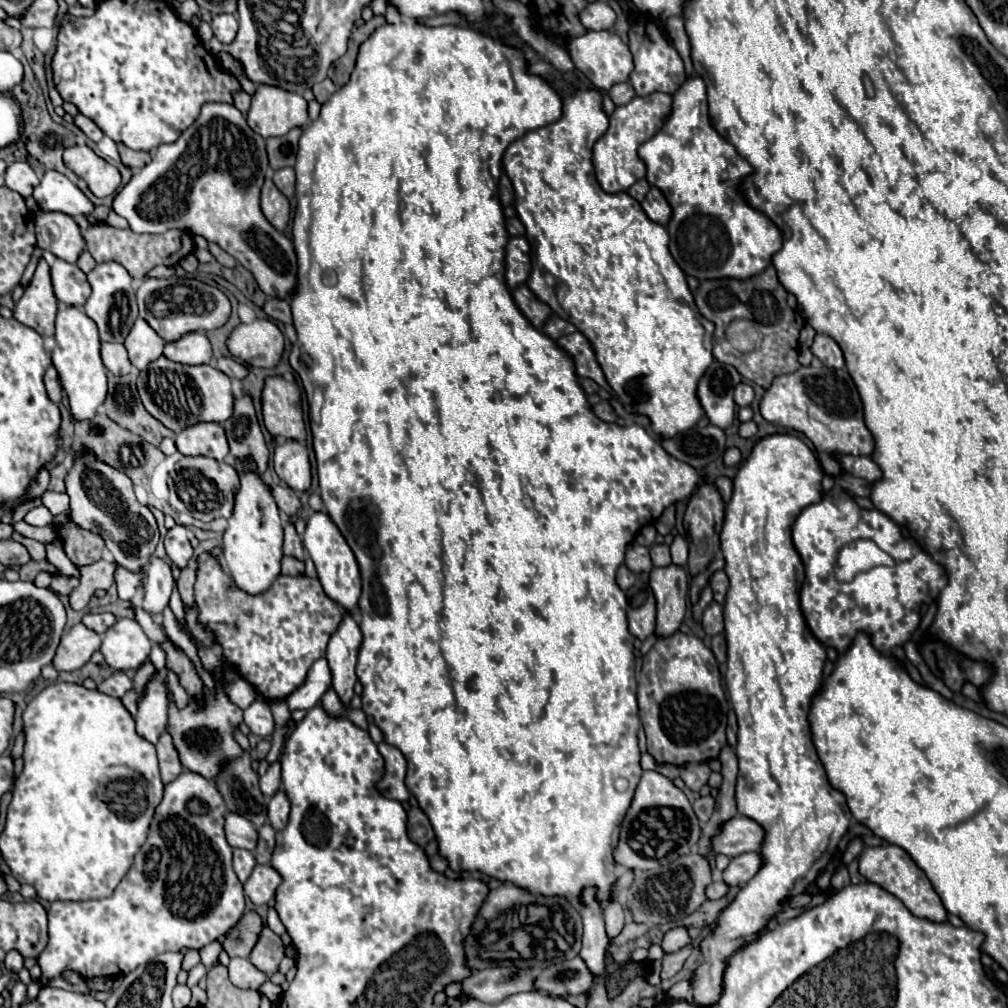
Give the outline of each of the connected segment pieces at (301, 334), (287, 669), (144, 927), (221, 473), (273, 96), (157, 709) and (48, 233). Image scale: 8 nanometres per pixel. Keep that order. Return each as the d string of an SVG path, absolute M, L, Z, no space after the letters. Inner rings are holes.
M403 20L401 24L383 24L361 44L349 82L343 88L339 88L331 96L331 100L327 100L321 106L319 118L303 130L301 140L299 140L299 152L297 152L297 164L295 164L297 208L295 208L295 218L293 218L293 246L295 246L295 254L297 254L297 286L293 288L291 302L289 302L291 312L293 312L293 324L297 330L297 340L291 348L289 362L291 362L293 370L297 370L307 396L313 396L315 386L325 388L323 404L319 410L319 422L311 422L311 432L313 432L313 448L315 448L315 458L317 458L319 488L321 488L321 498L325 510L327 510L329 518L333 520L333 524L339 528L339 532L343 534L343 538L347 540L347 544L351 546L351 550L357 558L359 570L361 570L361 580L363 580L363 594L359 600L363 644L361 644L359 662L357 662L357 676L359 676L359 682L363 684L363 696L361 696L363 710L369 716L373 716L375 724L381 728L381 732L385 736L385 742L403 752L403 756L407 760L407 788L417 798L421 810L429 816L435 836L437 836L437 842L439 842L441 856L445 856L449 860L449 866L455 872L479 870L487 876L493 876L499 880L511 880L529 892L545 894L545 896L559 894L559 896L573 896L575 900L579 900L579 894L583 888L597 886L599 900L607 902L611 898L609 888L615 880L615 876L613 876L613 870L615 870L613 848L619 840L621 820L625 818L625 812L633 800L633 792L635 792L641 772L643 772L639 766L639 746L637 746L639 716L637 716L637 698L635 698L637 682L635 682L635 672L633 672L633 662L635 662L633 636L627 630L627 618L625 618L627 598L615 582L615 572L623 564L625 548L629 542L635 540L637 532L645 524L655 522L667 506L689 498L691 492L697 488L699 474L691 464L681 464L681 460L673 460L673 456L669 456L669 452L665 452L661 448L659 440L649 436L643 426L639 426L639 424L617 426L617 424L601 422L593 414L593 410L585 398L585 392L581 390L581 386L577 382L573 360L551 338L547 338L545 334L541 334L539 330L535 330L529 324L529 320L521 314L521 310L513 302L511 292L505 284L505 244L509 240L509 234L505 230L505 218L503 218L503 210L501 210L499 196L497 196L497 184L499 184L499 176L503 172L501 160L503 160L505 148L509 148L509 144L513 140L525 136L525 132L543 128L545 124L559 120L561 108L563 108L563 98L553 88L553 84L547 78L529 72L527 68L529 68L529 64L527 64L521 48L517 48L513 44L505 44L505 40L499 36L489 36L481 30L463 28L463 26L455 26L455 24L445 24L445 26L437 26L437 28L429 28L415 20ZM419 410L435 412L437 422L431 422L429 418L425 418L427 426L417 424L415 416Z
M209 552L197 560L195 602L201 612L199 620L215 634L225 660L239 668L239 674L267 700L287 698L305 682L307 670L325 654L327 642L345 614L345 610L323 592L319 580L309 576L279 576L273 586L259 596L235 590L219 560Z
M183 772L177 780L167 784L163 802L157 806L155 816L151 820L147 842L143 844L141 852L135 856L133 866L129 868L129 872L125 874L121 884L115 888L113 896L101 898L101 900L87 900L87 902L53 902L51 904L51 908L49 908L49 944L37 958L37 962L43 970L43 978L57 978L67 968L79 972L83 978L93 978L93 976L117 978L117 976L125 976L125 974L133 972L139 964L147 964L157 954L163 954L169 950L185 950L185 948L199 950L199 948L211 944L213 940L221 938L223 934L227 934L229 928L233 928L233 924L237 924L237 920L241 920L241 916L245 914L245 894L243 894L243 884L237 880L237 876L233 872L231 846L227 844L225 834L223 834L223 818L225 818L225 802L213 782L205 780L203 776L199 776L195 772Z
M183 456L175 464L177 476L173 478L175 484L175 496L181 500L183 510L189 512L193 518L211 522L215 518L229 518L233 512L233 496L237 494L241 476L237 476L237 470L225 462L217 462L207 456Z
M257 86L247 122L263 138L283 136L291 128L305 128L309 122L307 102L303 96L275 86Z
M159 670L157 678L149 684L145 698L139 704L139 712L135 716L137 734L151 744L157 744L161 732L167 728L167 684L165 670Z
M43 212L35 214L37 226L37 246L55 254L65 262L75 262L85 250L85 240L79 232L75 220L63 212Z

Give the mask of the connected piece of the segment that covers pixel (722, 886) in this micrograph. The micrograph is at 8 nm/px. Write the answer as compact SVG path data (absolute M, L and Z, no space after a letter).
M715 880L715 882L707 888L707 896L709 896L711 900L723 898L723 896L727 896L727 892L729 892L729 886L727 886L723 880Z

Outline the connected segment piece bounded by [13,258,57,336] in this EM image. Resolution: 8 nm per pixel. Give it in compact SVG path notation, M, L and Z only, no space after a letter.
M41 258L33 280L25 288L21 300L13 310L13 318L33 328L41 336L53 336L55 316L57 316L57 298L51 288L49 264L45 262L45 258Z

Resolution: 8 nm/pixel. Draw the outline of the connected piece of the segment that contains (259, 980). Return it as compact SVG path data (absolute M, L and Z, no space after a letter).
M231 958L231 962L229 962L229 980L237 988L257 990L267 980L267 976L259 968L253 968L253 964L247 958Z

